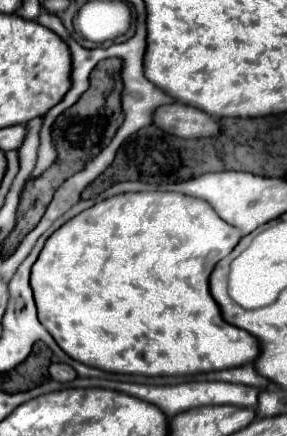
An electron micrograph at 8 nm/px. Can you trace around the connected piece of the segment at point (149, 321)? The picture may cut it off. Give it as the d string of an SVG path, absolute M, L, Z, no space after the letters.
M128 192L128 194L112 196L108 200L94 204L92 208L80 212L78 216L68 220L60 230L56 230L48 238L44 250L40 252L38 260L32 266L32 278L30 278L30 284L34 290L34 300L38 306L38 318L40 318L42 326L58 342L58 346L70 358L74 358L86 366L94 366L94 368L114 372L114 374L142 374L142 376L178 376L178 374L182 374L182 376L188 376L188 374L214 372L214 370L222 370L222 368L236 368L242 364L250 364L260 354L258 338L254 338L250 332L246 332L238 326L228 324L222 318L220 306L212 298L210 286L208 286L214 266L234 250L234 246L240 242L240 238L242 238L242 232L238 228L224 222L208 202L194 198L194 196L186 196L186 194L178 194L178 192Z

